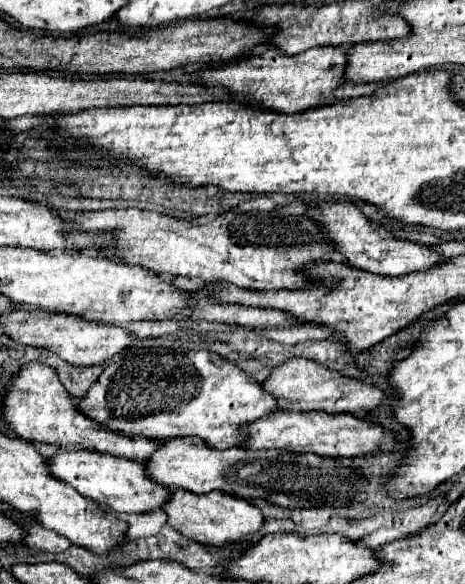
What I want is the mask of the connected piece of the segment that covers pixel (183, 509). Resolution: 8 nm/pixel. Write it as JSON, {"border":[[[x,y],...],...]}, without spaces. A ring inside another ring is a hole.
{"border":[[[172,488],[172,496],[168,498],[168,504],[164,504],[162,510],[168,514],[168,524],[174,530],[210,546],[222,546],[226,540],[236,542],[240,538],[256,534],[264,524],[264,518],[256,506],[248,504],[244,498],[228,496],[216,490],[208,494],[194,494],[184,492],[180,488]]]}

